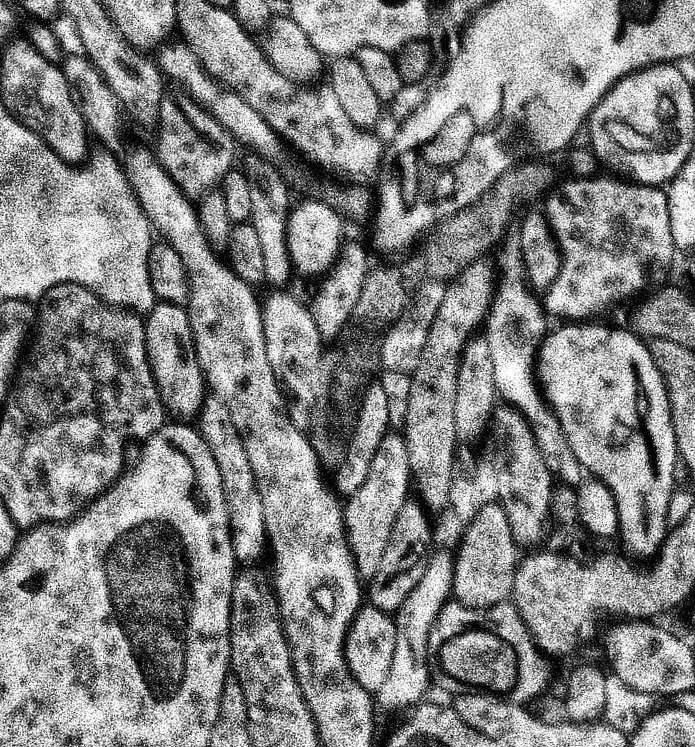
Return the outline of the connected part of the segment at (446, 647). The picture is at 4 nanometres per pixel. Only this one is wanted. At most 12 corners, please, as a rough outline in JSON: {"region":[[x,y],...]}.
{"region":[[467,609],[457,640],[442,642],[452,676],[500,688],[521,679],[521,657],[487,615]]}

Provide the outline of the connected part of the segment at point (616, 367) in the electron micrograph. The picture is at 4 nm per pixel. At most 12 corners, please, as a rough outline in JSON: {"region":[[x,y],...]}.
{"region":[[572,322],[538,380],[618,536],[668,538],[676,435],[635,331]]}

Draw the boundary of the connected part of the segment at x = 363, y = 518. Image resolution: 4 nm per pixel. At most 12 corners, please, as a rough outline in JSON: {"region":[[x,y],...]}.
{"region":[[403,435],[376,451],[344,508],[356,571],[373,580],[410,498]]}

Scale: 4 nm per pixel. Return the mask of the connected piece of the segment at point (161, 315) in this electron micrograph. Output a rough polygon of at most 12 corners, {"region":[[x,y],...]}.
{"region":[[187,307],[144,320],[148,361],[167,415],[199,417],[204,371]]}

